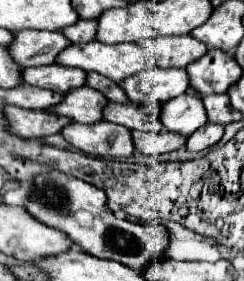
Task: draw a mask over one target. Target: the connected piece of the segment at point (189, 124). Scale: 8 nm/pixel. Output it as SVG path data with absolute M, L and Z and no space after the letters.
M189 94L163 102L159 118L161 118L165 130L173 130L183 136L189 136L191 132L195 132L197 128L207 124L207 114L205 114L201 98L189 96Z

